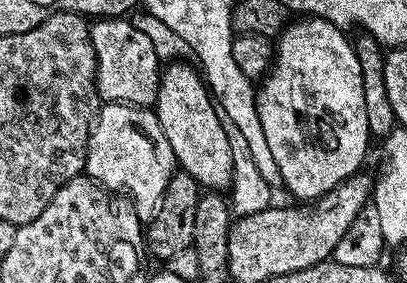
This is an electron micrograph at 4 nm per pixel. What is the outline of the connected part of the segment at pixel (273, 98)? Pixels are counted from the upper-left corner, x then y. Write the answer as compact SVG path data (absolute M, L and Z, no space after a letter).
M295 19L298 19L295 23L293 20L283 27L282 34L273 44L272 66L256 91L258 112L268 141L268 155L270 159L274 158L279 177L296 198L317 201L350 176L359 174L361 167L358 166L366 155L366 146L372 142L372 136L368 129L368 113L364 113L364 77L347 32L327 19Z

